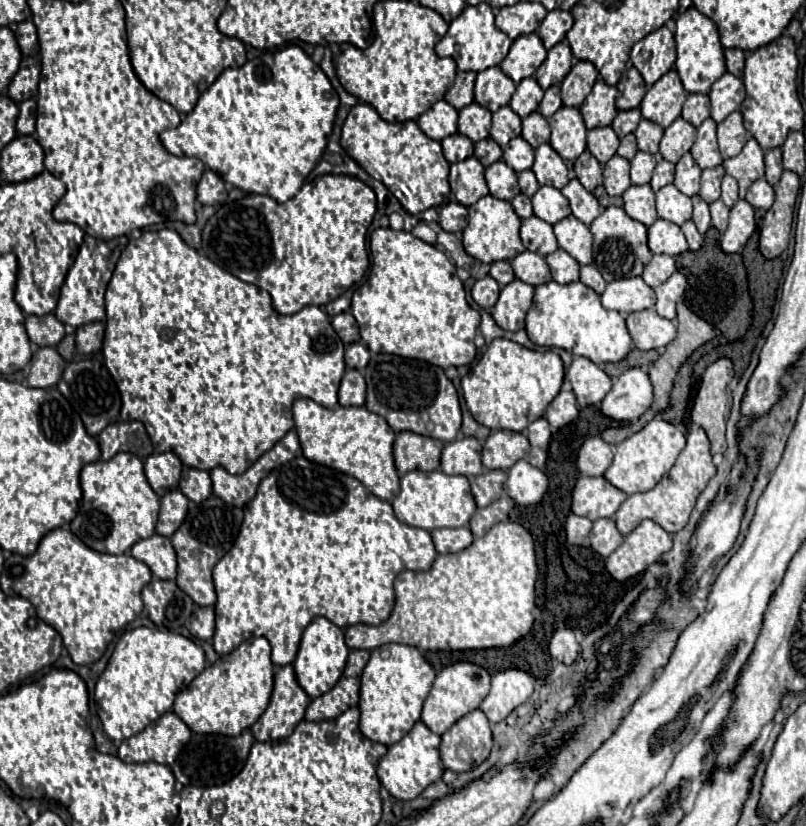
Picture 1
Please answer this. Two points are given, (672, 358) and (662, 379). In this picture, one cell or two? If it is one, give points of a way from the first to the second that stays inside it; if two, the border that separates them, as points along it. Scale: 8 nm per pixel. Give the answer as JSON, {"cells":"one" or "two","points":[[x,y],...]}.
{"cells":"one","points":[[664,367]]}

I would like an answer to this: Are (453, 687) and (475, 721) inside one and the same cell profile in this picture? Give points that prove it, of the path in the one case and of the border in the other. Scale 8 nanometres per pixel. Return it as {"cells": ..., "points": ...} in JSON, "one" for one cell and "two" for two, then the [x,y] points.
{"cells":"two","points":[[441,736],[447,729],[450,729],[459,721],[461,717],[479,708]]}

